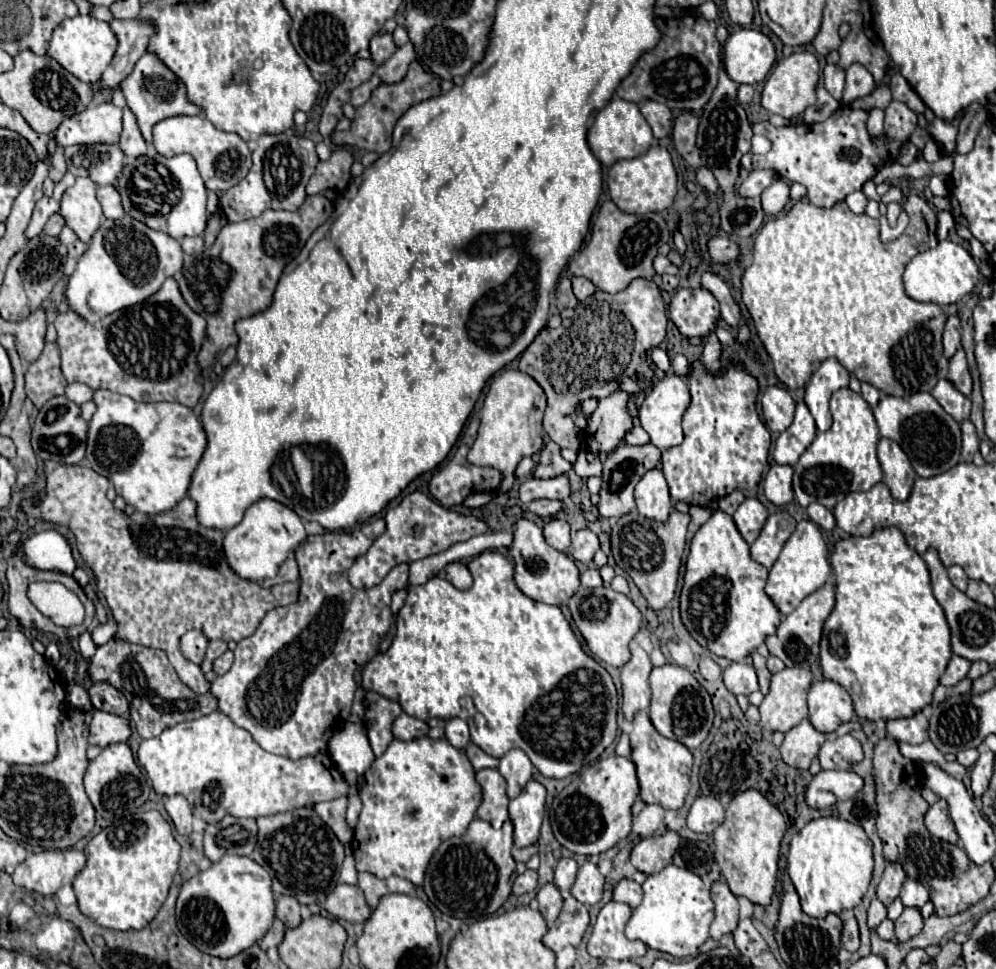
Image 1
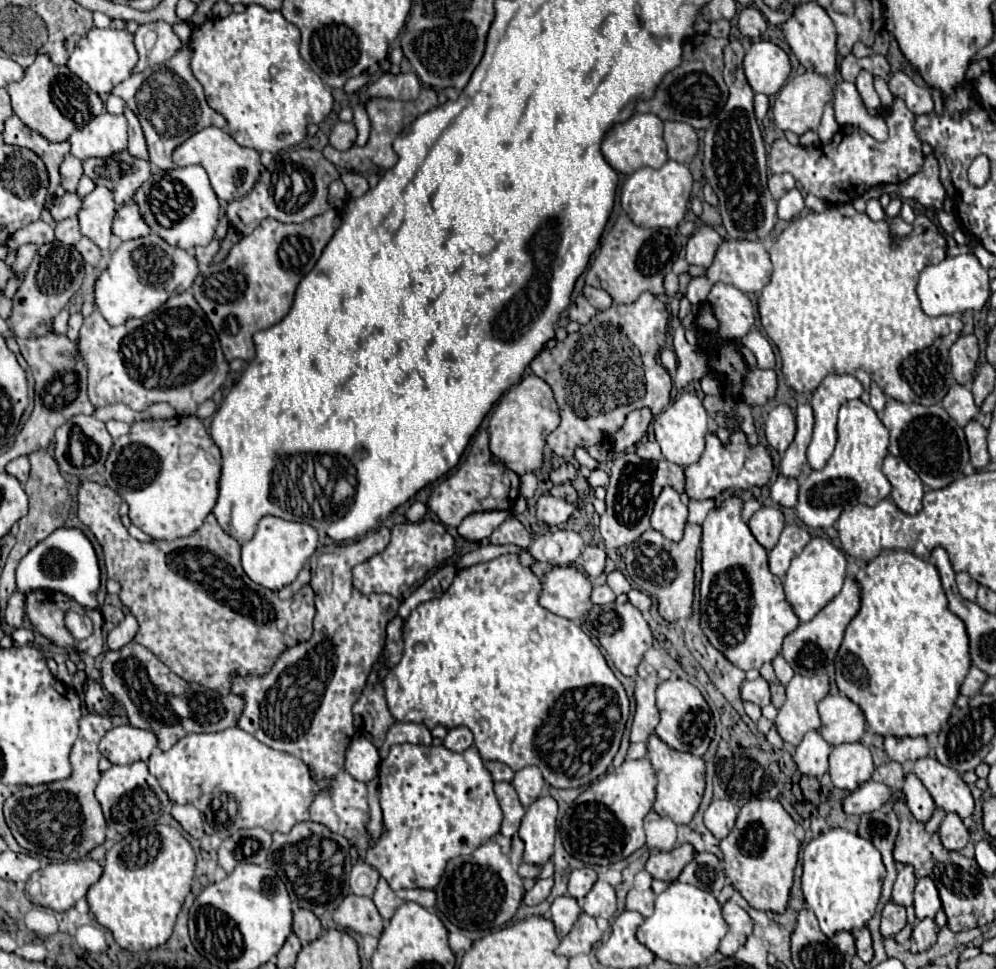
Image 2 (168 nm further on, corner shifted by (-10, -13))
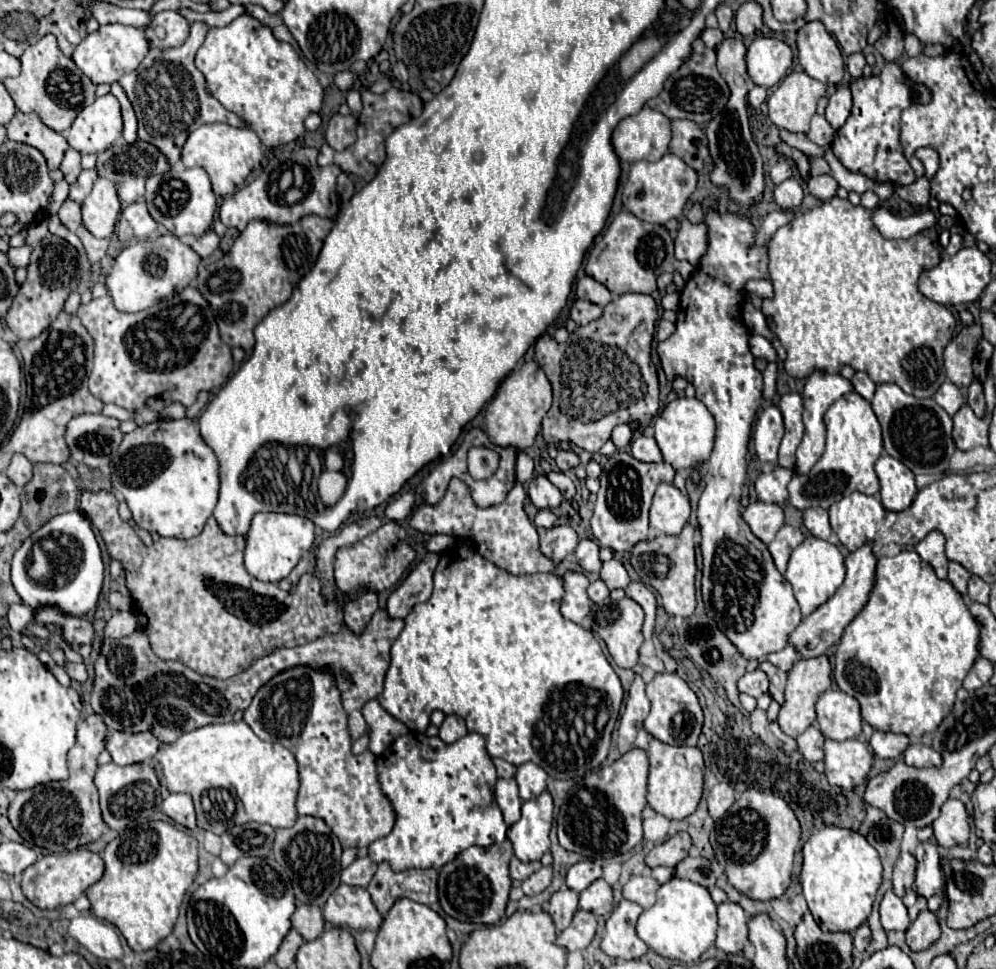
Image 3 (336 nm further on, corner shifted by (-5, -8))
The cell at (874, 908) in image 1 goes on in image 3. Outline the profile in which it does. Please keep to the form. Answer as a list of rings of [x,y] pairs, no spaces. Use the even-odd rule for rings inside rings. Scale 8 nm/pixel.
[[[891,889],[883,897],[879,913],[881,913],[881,923],[883,923],[885,931],[907,931],[907,927],[911,925],[907,907]]]

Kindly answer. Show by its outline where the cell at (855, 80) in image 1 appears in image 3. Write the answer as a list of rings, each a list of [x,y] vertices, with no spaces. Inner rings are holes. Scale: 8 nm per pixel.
[[[851,53],[849,57],[847,57],[847,71],[851,73],[851,77],[855,77],[855,79],[859,79],[861,75],[863,75],[863,67],[865,67],[865,57],[863,57],[863,53]]]

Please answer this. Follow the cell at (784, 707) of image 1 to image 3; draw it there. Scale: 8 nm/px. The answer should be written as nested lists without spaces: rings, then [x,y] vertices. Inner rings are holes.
[[[819,655],[813,659],[799,659],[789,671],[787,687],[785,687],[785,703],[779,709],[779,727],[789,737],[799,737],[813,721],[815,721],[815,703],[823,691],[831,687],[831,665],[827,655]]]

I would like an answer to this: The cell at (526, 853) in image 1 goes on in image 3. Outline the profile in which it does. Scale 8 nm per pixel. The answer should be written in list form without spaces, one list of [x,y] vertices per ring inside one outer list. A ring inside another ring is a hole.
[[[513,857],[511,863],[509,863],[509,875],[511,875],[511,879],[521,879],[523,881],[523,879],[527,879],[529,875],[533,875],[539,869],[541,869],[541,861],[523,863],[517,857]]]

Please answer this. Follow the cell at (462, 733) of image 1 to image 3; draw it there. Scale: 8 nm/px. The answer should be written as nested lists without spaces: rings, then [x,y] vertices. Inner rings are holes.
[[[447,715],[445,721],[441,723],[439,727],[439,737],[445,741],[445,743],[453,743],[457,739],[461,739],[463,735],[467,735],[467,727],[465,727],[465,721],[457,715]]]

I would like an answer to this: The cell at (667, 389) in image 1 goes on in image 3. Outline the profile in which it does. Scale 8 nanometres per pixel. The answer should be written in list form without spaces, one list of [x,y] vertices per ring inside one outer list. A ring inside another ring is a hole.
[[[679,397],[671,401],[653,419],[653,429],[655,429],[655,441],[663,453],[663,461],[669,463],[675,471],[679,469],[693,471],[707,463],[715,441],[715,419],[699,399]]]

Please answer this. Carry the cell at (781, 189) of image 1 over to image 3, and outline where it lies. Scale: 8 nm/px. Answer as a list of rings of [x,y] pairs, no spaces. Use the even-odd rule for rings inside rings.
[[[785,179],[775,187],[775,201],[781,209],[797,209],[803,201],[803,189],[795,179]]]

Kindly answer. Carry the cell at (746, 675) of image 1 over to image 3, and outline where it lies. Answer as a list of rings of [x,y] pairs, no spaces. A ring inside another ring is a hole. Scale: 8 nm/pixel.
[[[755,669],[751,673],[745,673],[741,679],[739,679],[739,691],[751,695],[751,697],[761,697],[763,693],[767,693],[767,687],[769,687],[769,679],[767,675],[761,671],[761,669]]]

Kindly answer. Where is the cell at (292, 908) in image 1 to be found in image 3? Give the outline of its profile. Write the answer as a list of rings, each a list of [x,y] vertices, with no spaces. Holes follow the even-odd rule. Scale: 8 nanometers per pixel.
[[[299,905],[291,917],[291,923],[293,923],[293,929],[307,941],[317,939],[325,927],[323,913],[315,905]]]

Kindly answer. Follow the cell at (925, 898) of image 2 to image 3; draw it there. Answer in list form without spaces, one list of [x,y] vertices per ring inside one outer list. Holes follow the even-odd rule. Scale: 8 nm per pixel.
[[[923,841],[915,849],[917,857],[917,879],[915,879],[915,891],[917,895],[923,895],[925,899],[941,893],[945,881],[943,881],[943,855],[939,853],[939,847],[933,841]]]

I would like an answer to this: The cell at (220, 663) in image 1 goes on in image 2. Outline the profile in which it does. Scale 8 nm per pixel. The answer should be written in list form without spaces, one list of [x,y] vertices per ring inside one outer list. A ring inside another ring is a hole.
[[[82,480],[78,486],[78,520],[86,524],[96,536],[104,552],[106,574],[120,584],[120,600],[136,616],[140,630],[134,638],[140,646],[154,652],[174,674],[186,682],[196,682],[222,696],[230,694],[234,676],[266,674],[274,660],[290,646],[312,636],[314,618],[314,592],[304,586],[296,598],[280,600],[276,592],[254,584],[240,566],[240,546],[234,538],[226,536],[212,514],[206,516],[202,528],[194,534],[176,540],[140,542],[128,534],[120,522],[120,494],[98,482]]]

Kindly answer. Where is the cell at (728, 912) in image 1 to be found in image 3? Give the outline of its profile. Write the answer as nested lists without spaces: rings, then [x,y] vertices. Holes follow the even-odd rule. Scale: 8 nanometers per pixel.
[[[731,901],[721,903],[715,945],[725,953],[741,953],[745,943],[747,943],[745,911],[737,903],[731,903]]]

